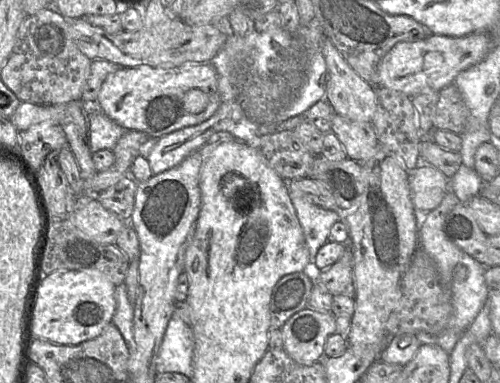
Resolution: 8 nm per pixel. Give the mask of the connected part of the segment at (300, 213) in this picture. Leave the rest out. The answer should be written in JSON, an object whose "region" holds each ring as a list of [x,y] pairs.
{"region":[[[291,191],[289,196],[304,233],[309,251],[309,262],[315,265],[317,252],[329,241],[332,226],[340,220],[339,214],[332,210],[322,209]]]}

